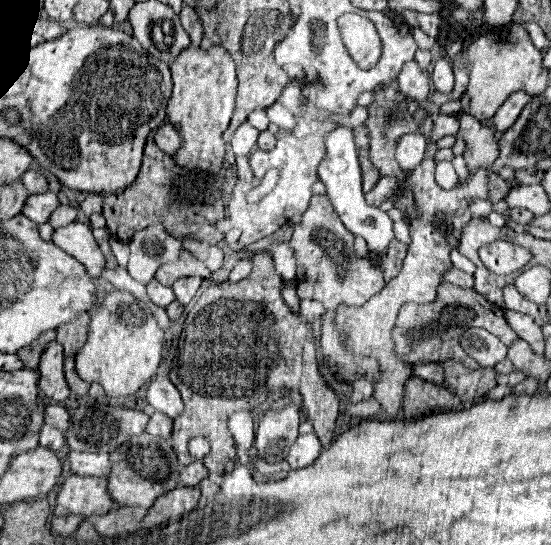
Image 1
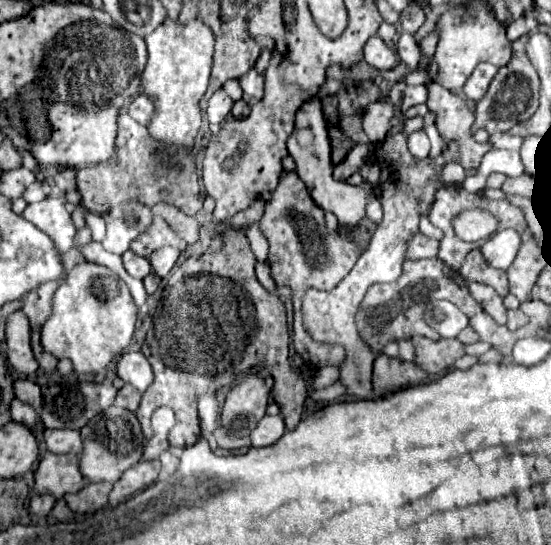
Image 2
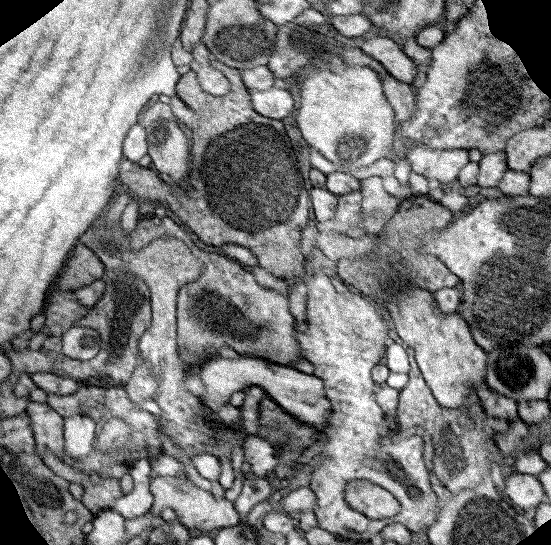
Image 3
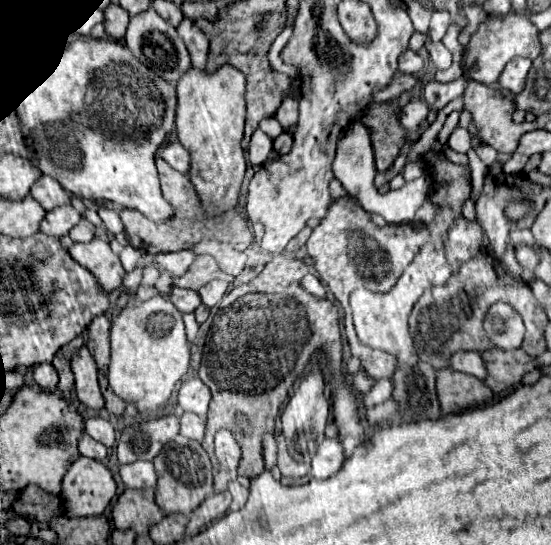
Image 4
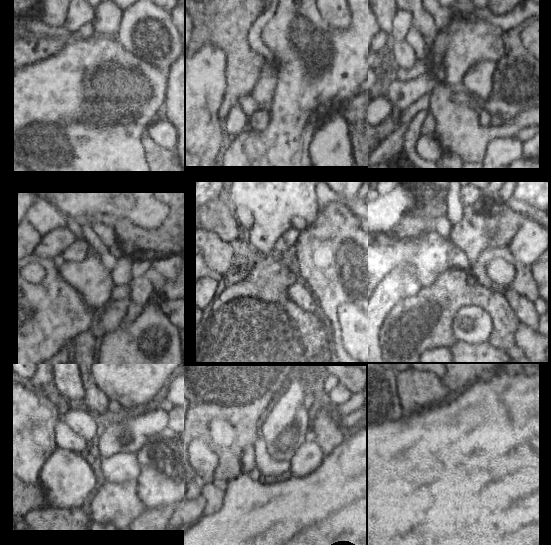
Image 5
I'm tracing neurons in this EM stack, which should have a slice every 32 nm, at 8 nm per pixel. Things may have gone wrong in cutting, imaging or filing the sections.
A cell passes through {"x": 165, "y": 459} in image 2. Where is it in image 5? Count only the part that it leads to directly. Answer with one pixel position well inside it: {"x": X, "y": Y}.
{"x": 214, "y": 496}

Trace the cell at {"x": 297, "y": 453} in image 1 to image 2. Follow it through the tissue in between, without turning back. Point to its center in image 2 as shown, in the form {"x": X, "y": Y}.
{"x": 271, "y": 429}

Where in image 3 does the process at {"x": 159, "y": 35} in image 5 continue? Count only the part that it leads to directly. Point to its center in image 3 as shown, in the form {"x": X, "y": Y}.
{"x": 520, "y": 372}

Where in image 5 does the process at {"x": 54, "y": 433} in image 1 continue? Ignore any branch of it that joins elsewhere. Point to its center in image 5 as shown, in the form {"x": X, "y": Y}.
{"x": 65, "y": 437}

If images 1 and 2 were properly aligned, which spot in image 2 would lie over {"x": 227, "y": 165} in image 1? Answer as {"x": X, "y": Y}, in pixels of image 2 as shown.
{"x": 202, "y": 134}

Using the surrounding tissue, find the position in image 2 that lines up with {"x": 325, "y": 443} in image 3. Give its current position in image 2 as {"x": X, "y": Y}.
{"x": 324, "y": 85}

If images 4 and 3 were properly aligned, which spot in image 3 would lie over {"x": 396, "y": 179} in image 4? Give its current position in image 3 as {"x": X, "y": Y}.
{"x": 241, "y": 400}

